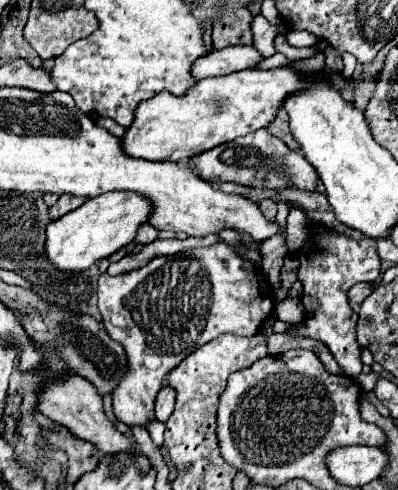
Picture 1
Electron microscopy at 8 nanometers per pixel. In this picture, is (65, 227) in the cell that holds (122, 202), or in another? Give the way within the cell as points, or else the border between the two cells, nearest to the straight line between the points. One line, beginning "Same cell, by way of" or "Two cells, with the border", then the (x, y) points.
Same cell, by way of (96, 227)

